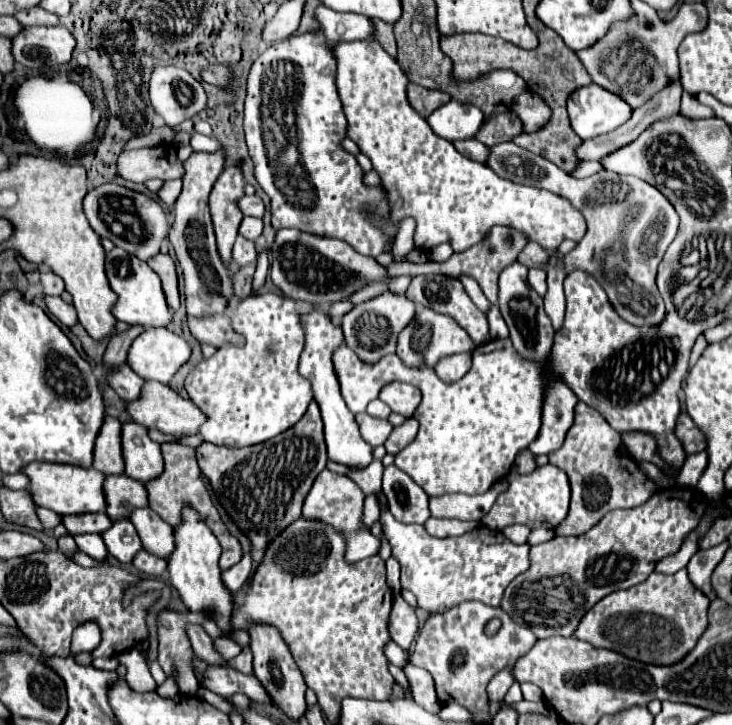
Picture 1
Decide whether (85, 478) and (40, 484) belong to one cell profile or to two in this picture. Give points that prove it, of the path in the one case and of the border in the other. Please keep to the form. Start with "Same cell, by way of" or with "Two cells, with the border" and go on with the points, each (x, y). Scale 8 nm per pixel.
Same cell, by way of (62, 484)

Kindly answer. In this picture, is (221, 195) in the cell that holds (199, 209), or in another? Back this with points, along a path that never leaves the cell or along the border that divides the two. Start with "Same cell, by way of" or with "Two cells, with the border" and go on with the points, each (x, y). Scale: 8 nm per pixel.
Two cells, with the border (226, 166), (213, 185), (213, 190), (209, 197), (209, 207), (219, 255), (226, 264), (230, 265)

